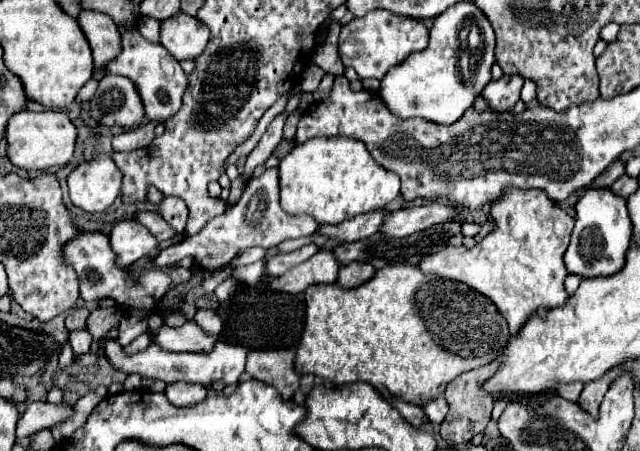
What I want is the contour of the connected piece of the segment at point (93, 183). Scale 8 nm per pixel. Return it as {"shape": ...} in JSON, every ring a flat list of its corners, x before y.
{"shape":[[104,153,80,163,68,175,68,191,72,203,90,213,106,211,118,197,120,185,122,171,116,167,114,159]]}

